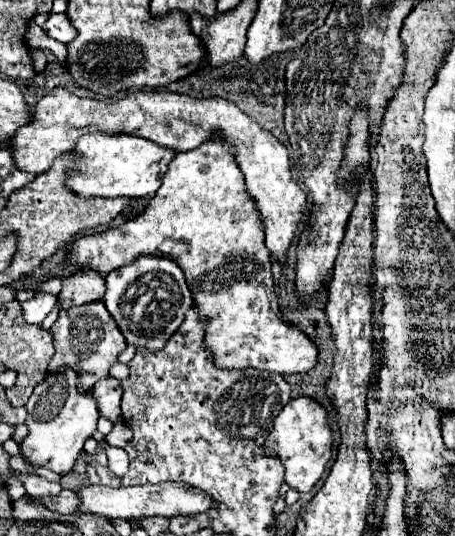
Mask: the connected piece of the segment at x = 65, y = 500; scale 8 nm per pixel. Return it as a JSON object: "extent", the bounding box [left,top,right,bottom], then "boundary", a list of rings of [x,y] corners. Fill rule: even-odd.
{"extent":[40,489,80,513],"boundary":[[[64,489],[56,499],[40,499],[48,509],[54,509],[58,513],[76,513],[80,509],[78,495],[74,491]]]}

